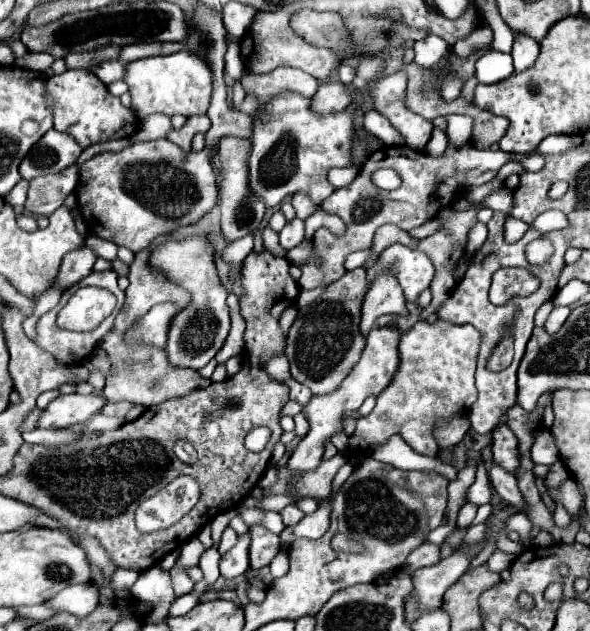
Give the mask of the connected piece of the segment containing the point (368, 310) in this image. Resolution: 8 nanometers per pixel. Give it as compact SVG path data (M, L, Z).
M384 270L378 274L366 294L366 302L362 306L362 334L368 334L374 320L382 314L404 314L406 300L400 288L394 270Z

